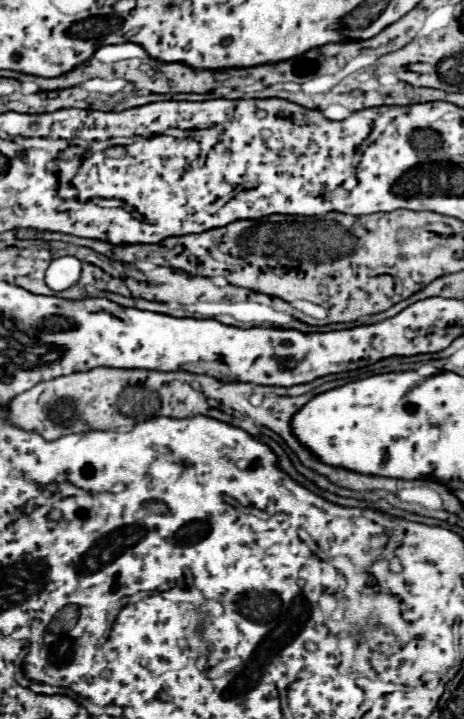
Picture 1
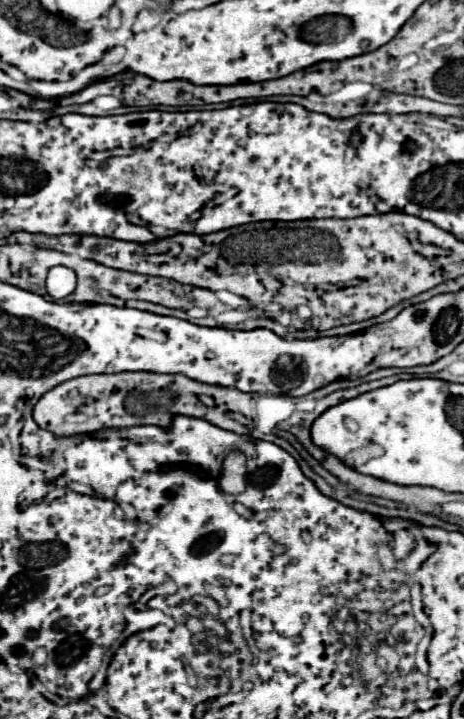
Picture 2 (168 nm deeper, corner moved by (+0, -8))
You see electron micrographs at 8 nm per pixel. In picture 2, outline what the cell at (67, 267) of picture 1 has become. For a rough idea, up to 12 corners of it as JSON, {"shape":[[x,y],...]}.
{"shape":[[53,267],[47,275],[47,293],[63,299],[75,289],[75,273]]}

